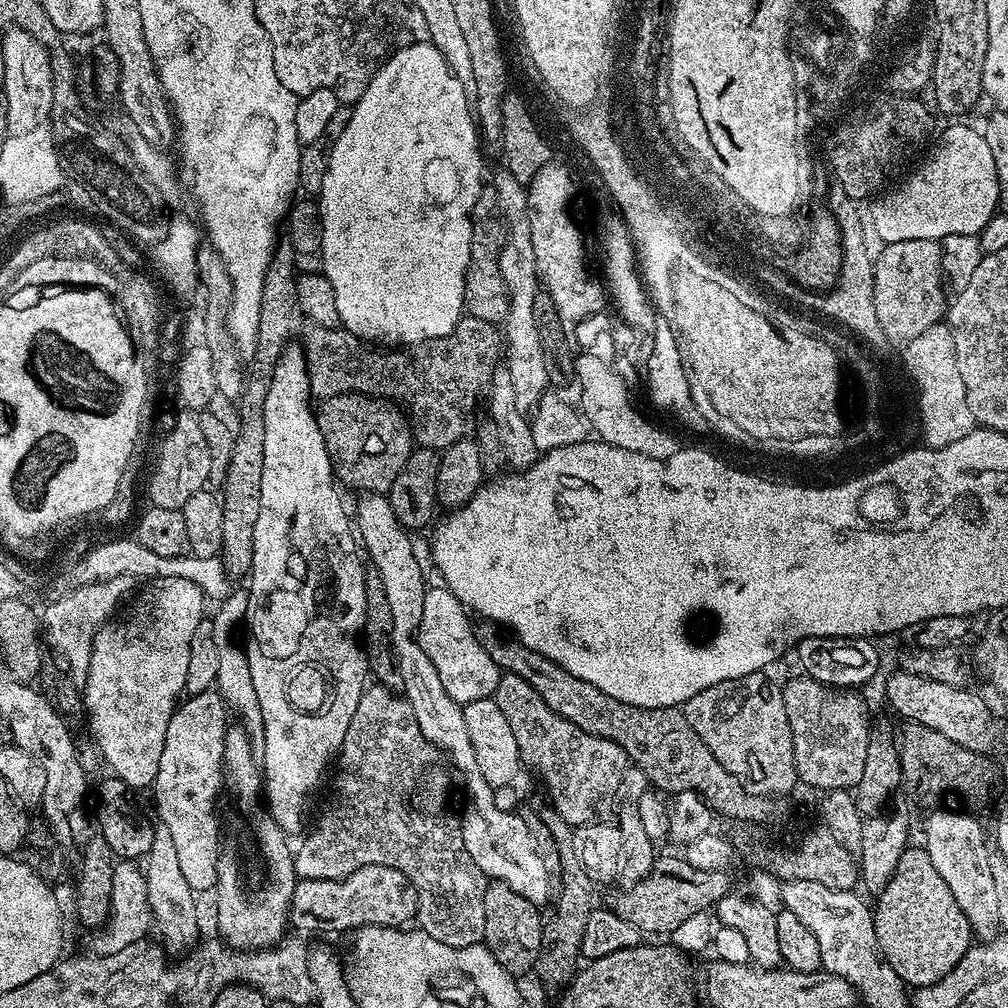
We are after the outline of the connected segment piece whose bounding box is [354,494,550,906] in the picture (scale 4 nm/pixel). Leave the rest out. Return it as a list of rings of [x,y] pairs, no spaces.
[[[364,494],[359,499],[356,512],[354,508],[354,528],[370,564],[372,559],[371,567],[382,578],[386,599],[390,601],[390,611],[394,618],[390,645],[395,654],[396,668],[402,676],[402,694],[410,702],[418,728],[426,740],[444,753],[449,765],[455,771],[457,768],[464,779],[465,816],[462,816],[461,830],[466,850],[470,850],[474,866],[478,866],[478,870],[482,870],[489,880],[506,882],[506,886],[522,894],[522,898],[534,905],[544,906],[547,900],[549,903],[550,893],[538,846],[534,846],[534,838],[530,838],[530,830],[526,830],[526,822],[522,822],[520,815],[498,810],[498,806],[494,806],[493,788],[488,785],[486,778],[482,778],[482,770],[478,770],[478,757],[474,754],[470,733],[466,730],[464,709],[461,704],[454,702],[454,698],[450,698],[450,694],[446,694],[438,670],[417,642],[426,583],[424,568],[408,537],[411,536],[409,529],[403,528],[398,522],[394,506],[390,506],[387,495]]]

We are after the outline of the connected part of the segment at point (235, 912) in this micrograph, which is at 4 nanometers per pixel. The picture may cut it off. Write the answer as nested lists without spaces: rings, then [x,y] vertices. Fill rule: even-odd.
[[[229,723],[226,734],[224,735],[224,770],[223,779],[232,788],[237,788],[236,804],[240,807],[242,815],[248,819],[248,824],[252,827],[252,832],[256,835],[258,844],[261,848],[260,854],[266,862],[268,872],[264,878],[264,885],[255,894],[250,894],[244,889],[244,884],[240,881],[240,856],[234,849],[228,846],[221,847],[220,857],[218,858],[218,878],[214,889],[216,896],[216,928],[219,939],[223,940],[229,948],[238,948],[241,950],[259,950],[267,948],[273,944],[280,943],[285,939],[286,933],[290,928],[290,913],[292,910],[292,899],[296,889],[296,861],[294,859],[293,849],[288,849],[289,837],[283,830],[276,825],[274,818],[269,816],[265,805],[262,803],[262,789],[264,787],[264,777],[262,775],[262,764],[258,759],[257,749],[244,729],[243,723]]]

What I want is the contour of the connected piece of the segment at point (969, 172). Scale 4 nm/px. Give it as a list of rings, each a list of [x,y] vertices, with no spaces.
[[[954,122],[948,127],[922,159],[918,166],[904,175],[896,184],[891,183],[870,203],[870,222],[873,235],[881,243],[934,240],[941,241],[950,234],[979,235],[985,225],[995,216],[1000,200],[1000,187],[997,182],[997,170],[994,156],[987,145],[983,133],[970,126]]]

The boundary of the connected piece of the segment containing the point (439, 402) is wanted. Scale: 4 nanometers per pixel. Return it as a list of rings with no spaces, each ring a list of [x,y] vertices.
[[[465,314],[456,323],[456,329],[442,338],[423,340],[417,344],[396,346],[391,350],[371,352],[369,345],[343,328],[318,326],[305,327],[302,347],[310,390],[313,397],[327,398],[341,396],[347,392],[359,392],[361,396],[375,396],[399,406],[406,413],[412,425],[412,439],[421,448],[443,450],[454,442],[465,439],[478,423],[476,403],[481,403],[482,393],[491,385],[492,375],[498,367],[496,343],[502,340],[502,332],[495,323]]]

